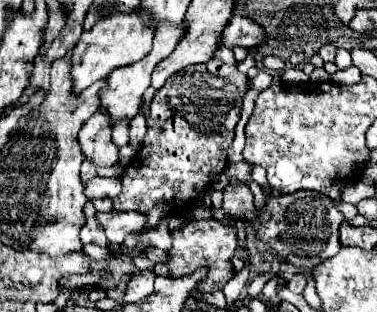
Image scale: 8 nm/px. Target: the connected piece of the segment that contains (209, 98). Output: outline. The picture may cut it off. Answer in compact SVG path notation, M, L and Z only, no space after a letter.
M221 48L209 62L205 62L205 64L195 64L195 66L187 66L185 70L175 72L175 74L165 82L165 86L163 86L161 90L157 90L157 94L155 94L155 98L153 98L153 102L151 102L151 106L149 106L151 114L149 114L149 118L147 118L147 134L145 134L145 138L143 138L143 148L137 152L137 158L133 158L133 162L123 170L123 174L121 174L121 184L123 184L123 188L121 188L121 194L113 200L113 210L117 210L117 212L141 212L141 214L147 216L145 226L143 226L139 232L129 234L129 238L125 238L123 244L127 246L129 252L133 252L133 250L137 248L139 236L141 236L143 230L157 228L159 222L161 222L161 218L165 218L165 216L169 216L169 214L173 214L173 212L183 212L183 210L187 210L187 208L175 208L175 206L187 206L187 204L195 202L195 200L197 200L197 194L199 194L199 192L203 194L205 188L225 170L225 166L227 166L227 148L229 148L229 144L233 142L235 126L237 126L237 122L239 122L239 118L241 118L241 102L243 102L243 96L245 96L245 92L247 92L247 86L249 86L249 80L247 80L245 74L241 74L241 72L237 70L237 62L235 62L235 58L233 58L233 50L231 50L231 48Z

